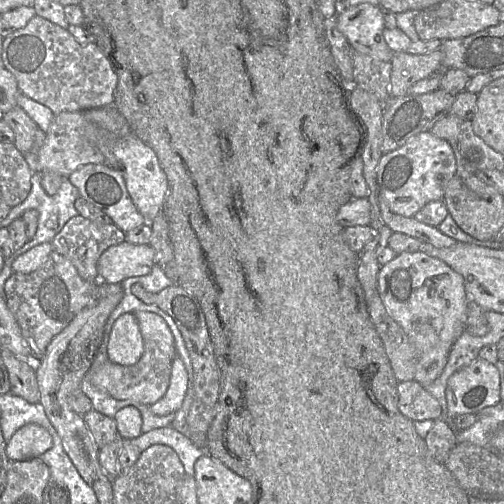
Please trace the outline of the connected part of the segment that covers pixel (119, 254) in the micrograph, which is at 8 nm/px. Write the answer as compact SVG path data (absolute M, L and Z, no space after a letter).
M124 240L110 246L97 262L99 282L121 284L133 276L144 276L156 265L155 251L150 244L133 244Z

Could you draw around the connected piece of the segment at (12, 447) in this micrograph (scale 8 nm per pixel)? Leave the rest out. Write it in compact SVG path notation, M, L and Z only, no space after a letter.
M34 423L20 427L8 441L6 454L10 461L39 457L53 445L52 436L42 426Z

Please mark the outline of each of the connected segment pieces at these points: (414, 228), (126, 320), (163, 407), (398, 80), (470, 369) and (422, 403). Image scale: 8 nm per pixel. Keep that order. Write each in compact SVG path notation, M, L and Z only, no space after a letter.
M382 195L379 198L381 217L393 232L399 232L429 243L438 248L447 248L459 243L454 238L443 234L437 227L424 224L414 217L405 217L392 213Z
M125 313L114 322L108 340L108 359L116 364L131 366L144 352L144 342L134 313Z
M177 356L172 361L169 386L164 396L150 405L151 412L158 416L175 413L182 405L187 392L188 375L182 360Z
M436 49L426 54L410 54L404 52L394 52L391 59L391 78L390 78L390 96L400 97L409 92L409 88L417 81L426 78L431 73L442 69L443 53Z
M477 358L456 371L446 387L446 414L453 419L461 414L477 414L501 401L500 375L495 364Z
M399 382L397 386L400 412L412 421L437 420L443 417L440 402L419 382Z

